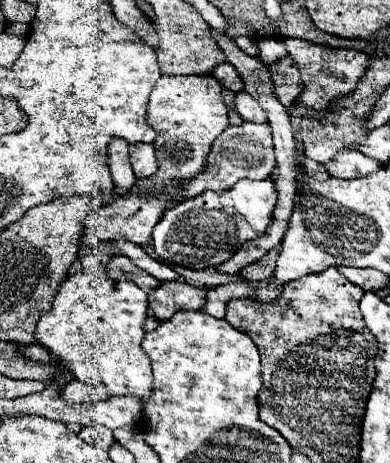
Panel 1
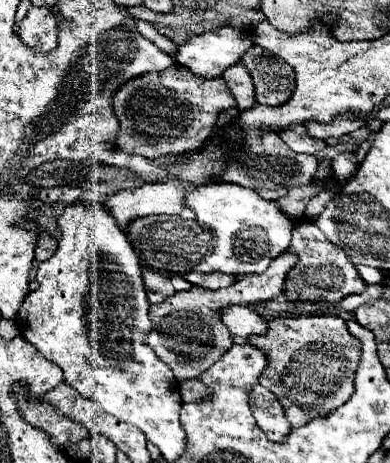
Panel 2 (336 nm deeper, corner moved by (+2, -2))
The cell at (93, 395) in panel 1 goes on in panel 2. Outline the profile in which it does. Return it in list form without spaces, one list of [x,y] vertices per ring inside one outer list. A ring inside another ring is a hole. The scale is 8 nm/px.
[[[16,387],[16,397],[18,397],[18,405],[20,411],[24,415],[24,419],[40,429],[44,429],[56,443],[58,447],[66,447],[66,443],[70,441],[80,441],[84,437],[88,437],[88,429],[80,423],[76,423],[74,419],[62,415],[54,405],[48,403],[34,403],[28,405],[22,395],[24,395],[24,387]]]

